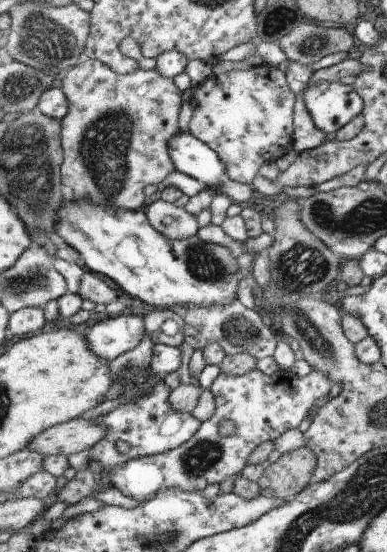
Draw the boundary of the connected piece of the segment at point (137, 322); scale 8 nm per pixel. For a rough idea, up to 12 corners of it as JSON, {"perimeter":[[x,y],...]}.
{"perimeter":[[144,315],[96,323],[92,352],[107,362],[135,349],[146,332]]}

